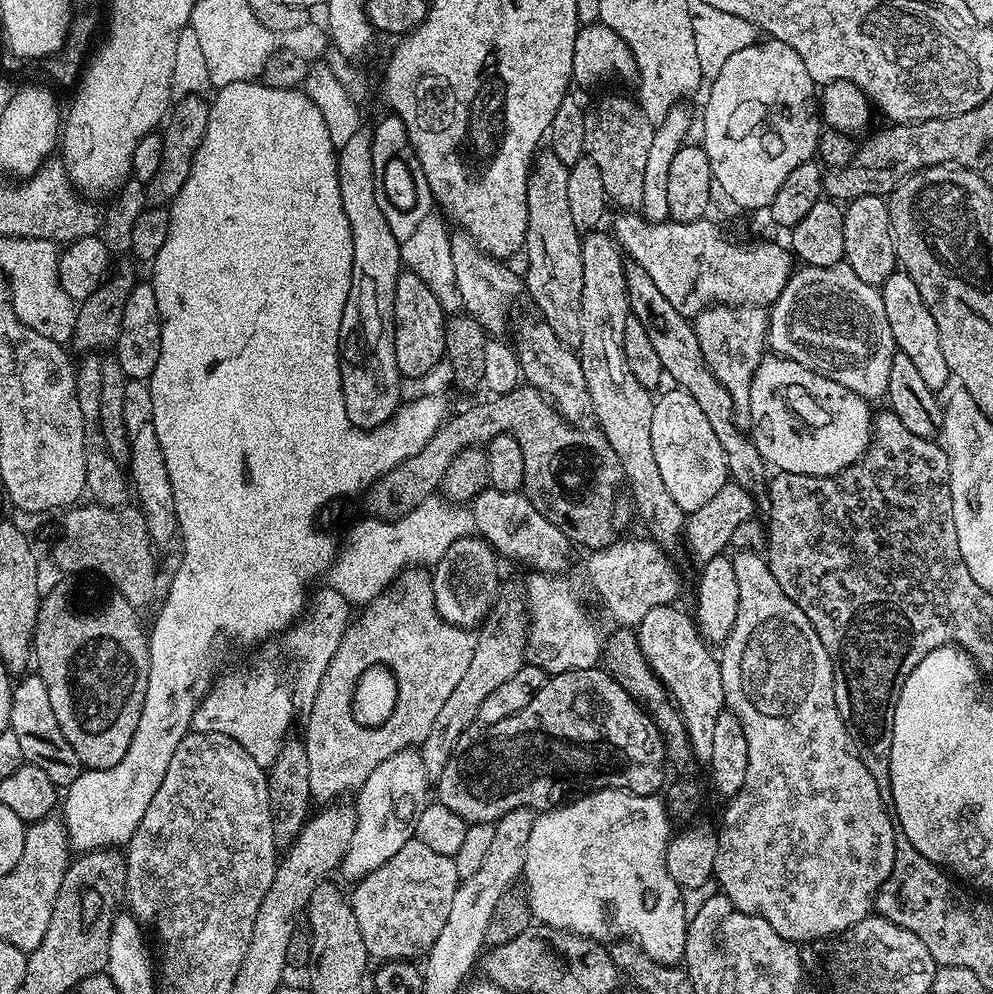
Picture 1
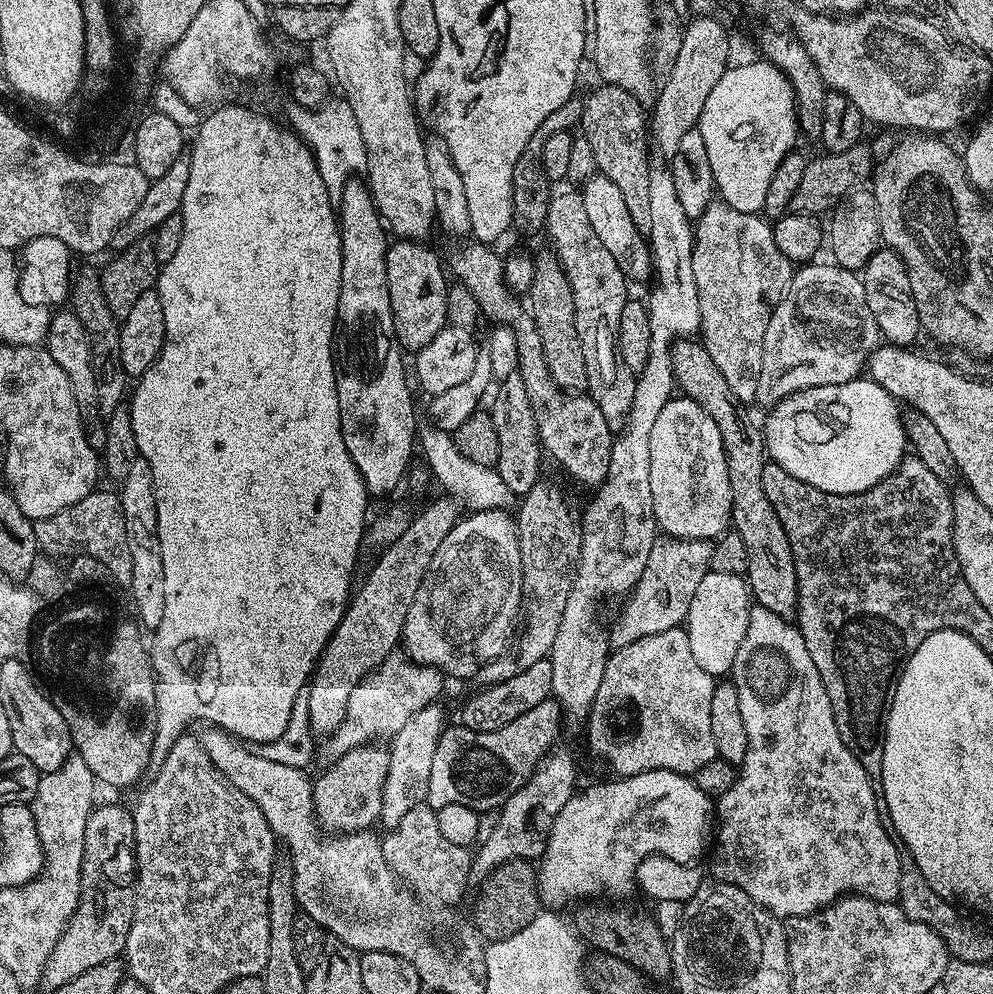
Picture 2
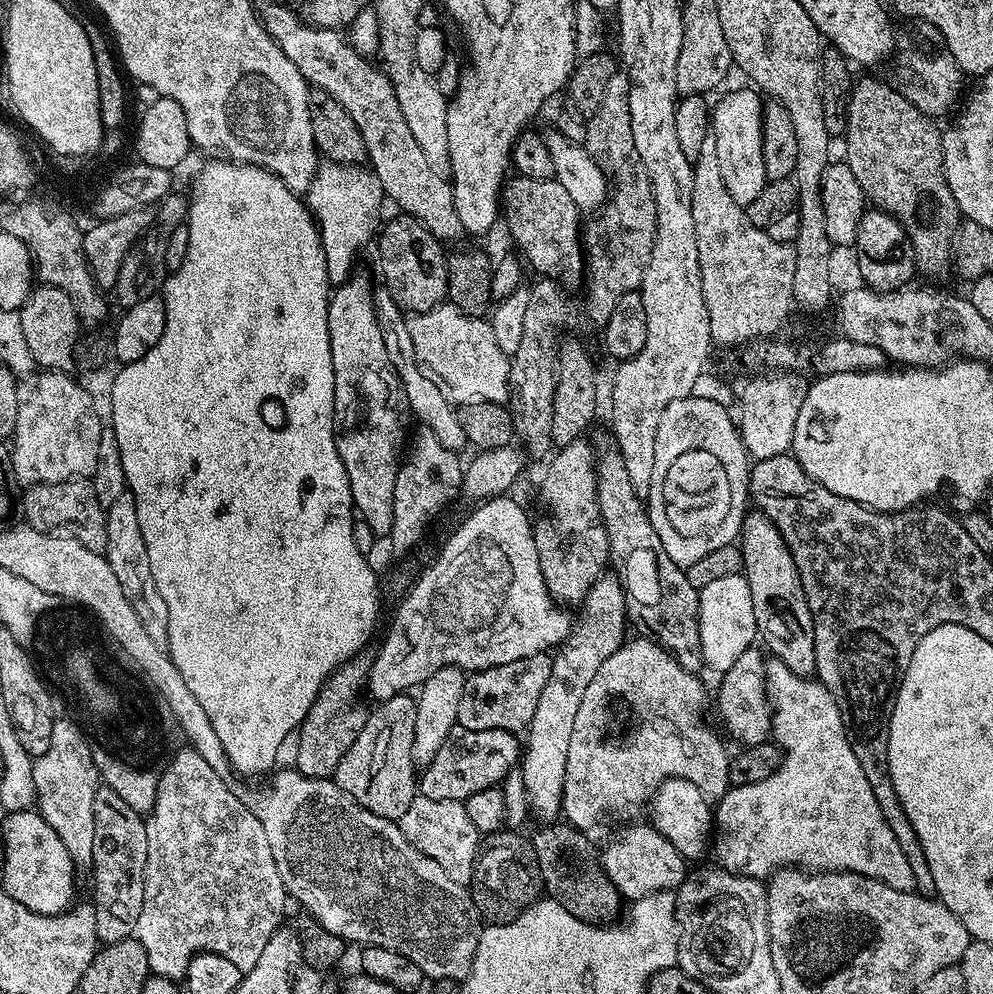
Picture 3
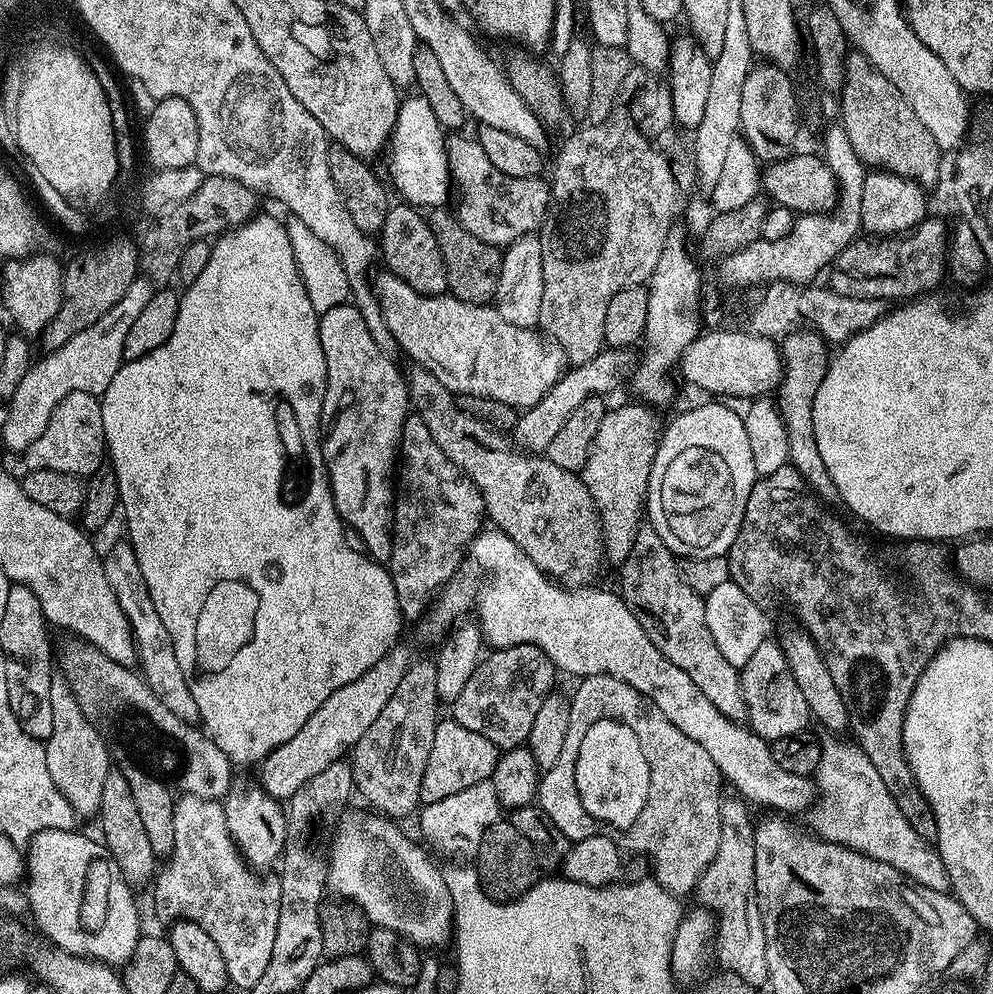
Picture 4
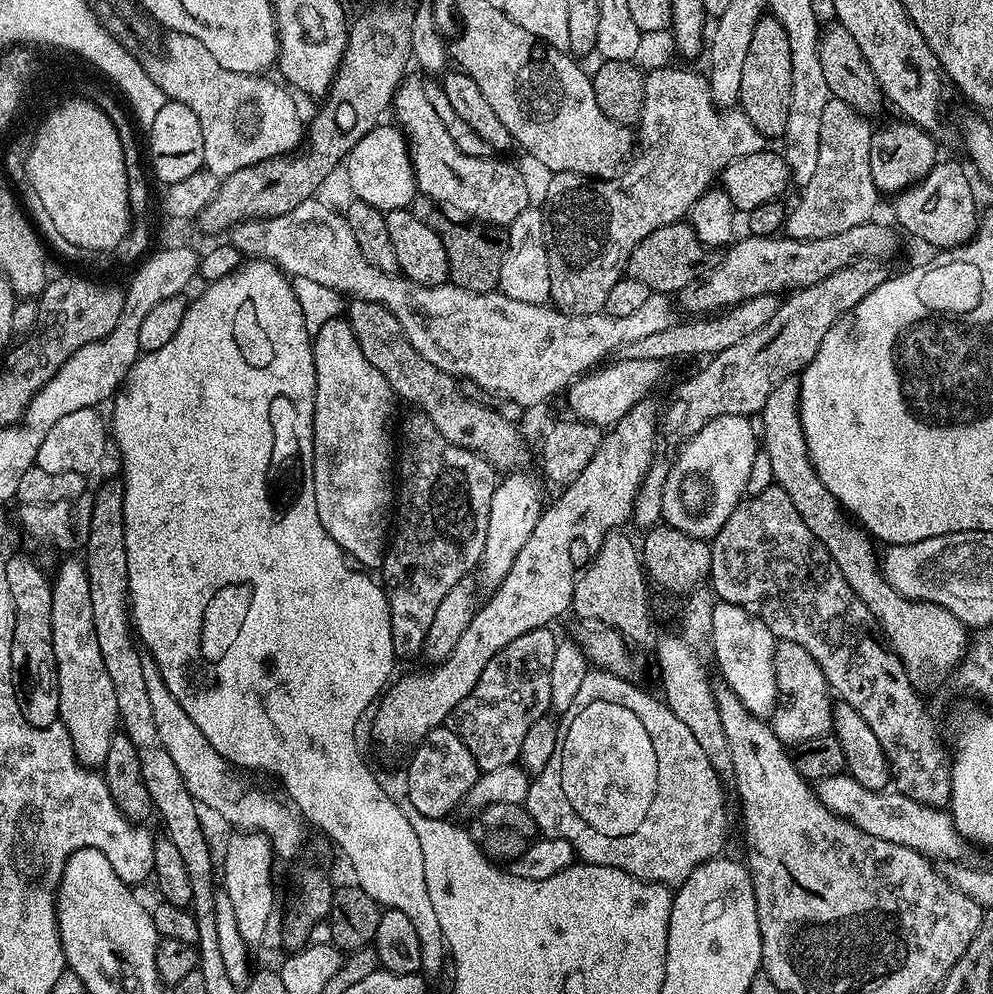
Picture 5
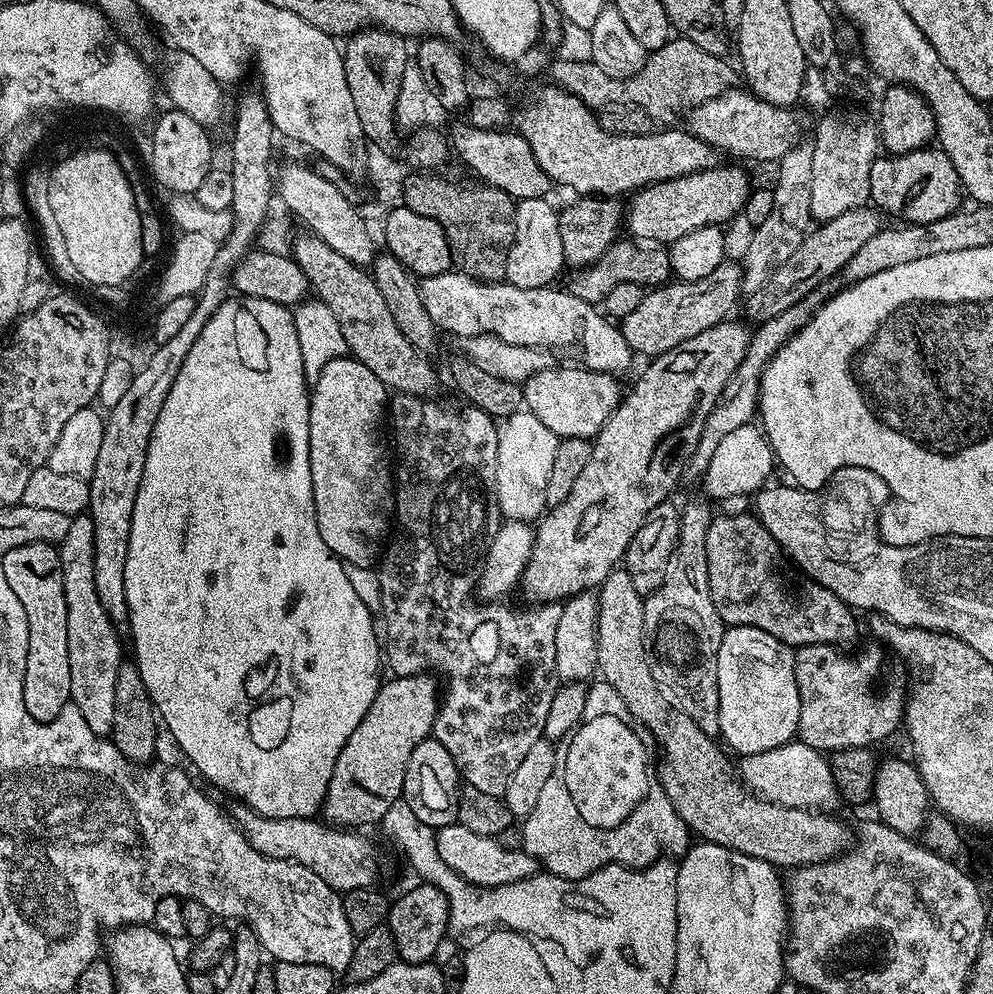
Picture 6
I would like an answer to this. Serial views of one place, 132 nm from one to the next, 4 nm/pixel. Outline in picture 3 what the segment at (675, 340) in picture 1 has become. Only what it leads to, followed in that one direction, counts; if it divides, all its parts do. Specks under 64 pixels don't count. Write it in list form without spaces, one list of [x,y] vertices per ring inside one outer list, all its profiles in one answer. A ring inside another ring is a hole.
[[[759,510],[745,515],[744,525],[740,527],[738,543],[744,559],[742,575],[750,586],[750,602],[754,602],[754,622],[759,639],[764,639],[763,647],[775,659],[780,660],[794,674],[811,677],[816,670],[814,658],[814,618],[798,574],[794,566],[794,554],[786,546],[786,538],[778,534],[778,526],[766,518]]]

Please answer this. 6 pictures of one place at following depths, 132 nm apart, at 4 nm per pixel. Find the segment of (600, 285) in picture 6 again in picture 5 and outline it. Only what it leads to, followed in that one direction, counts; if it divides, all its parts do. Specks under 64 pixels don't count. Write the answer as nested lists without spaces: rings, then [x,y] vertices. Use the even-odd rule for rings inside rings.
[[[681,222],[662,226],[654,230],[654,234],[642,238],[642,242],[638,242],[630,254],[626,272],[638,282],[642,282],[642,286],[646,286],[649,293],[679,294],[686,286],[697,283],[706,270],[713,267],[712,256],[713,253],[700,243],[691,223]]]

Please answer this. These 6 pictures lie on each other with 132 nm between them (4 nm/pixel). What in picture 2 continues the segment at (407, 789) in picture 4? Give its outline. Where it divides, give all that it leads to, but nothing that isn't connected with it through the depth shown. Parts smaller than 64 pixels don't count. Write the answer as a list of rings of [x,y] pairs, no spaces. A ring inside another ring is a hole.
[[[379,743],[363,744],[347,752],[319,777],[312,786],[312,801],[316,807],[316,819],[321,829],[332,834],[366,832],[379,821],[386,776],[389,774],[391,753]]]

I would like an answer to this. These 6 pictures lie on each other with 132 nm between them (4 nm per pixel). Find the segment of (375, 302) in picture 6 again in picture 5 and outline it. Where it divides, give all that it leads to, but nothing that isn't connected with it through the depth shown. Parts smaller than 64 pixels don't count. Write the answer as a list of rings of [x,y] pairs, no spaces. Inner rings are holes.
[[[352,300],[346,308],[346,319],[370,366],[374,366],[374,370],[378,370],[378,374],[382,374],[382,378],[390,382],[393,393],[403,403],[405,400],[406,403],[413,404],[413,409],[430,418],[430,422],[438,426],[438,434],[442,434],[446,442],[454,442],[454,446],[477,452],[487,464],[497,470],[516,470],[523,465],[520,464],[524,460],[524,440],[519,432],[521,429],[506,422],[502,414],[488,405],[466,399],[457,377],[438,370],[434,362],[426,362],[426,358],[422,358],[422,354],[418,354],[418,350],[410,346],[410,338],[406,338],[402,326],[398,326],[398,318],[394,318],[390,310],[374,302]]]

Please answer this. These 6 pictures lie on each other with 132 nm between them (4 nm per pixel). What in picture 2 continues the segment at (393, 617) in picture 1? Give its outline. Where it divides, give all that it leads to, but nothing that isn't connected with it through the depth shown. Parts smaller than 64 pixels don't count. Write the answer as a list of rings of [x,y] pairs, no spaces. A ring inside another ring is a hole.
[[[393,654],[380,667],[368,675],[354,688],[350,694],[350,706],[346,708],[346,718],[338,730],[331,732],[319,749],[319,759],[324,759],[325,765],[332,765],[344,754],[373,742],[391,738],[426,706],[437,703],[441,698],[440,691],[444,688],[445,673],[439,668],[431,668],[429,664],[417,664],[404,654]]]

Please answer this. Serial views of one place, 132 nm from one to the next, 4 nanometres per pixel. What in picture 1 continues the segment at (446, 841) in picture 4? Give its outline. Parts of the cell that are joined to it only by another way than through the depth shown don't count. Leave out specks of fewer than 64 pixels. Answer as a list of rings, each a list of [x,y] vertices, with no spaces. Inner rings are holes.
[[[410,839],[406,842],[406,846],[402,846],[402,850],[398,850],[398,854],[394,854],[394,858],[390,858],[390,862],[386,862],[382,866],[378,866],[378,870],[374,870],[369,876],[365,876],[363,880],[355,885],[356,888],[350,892],[350,903],[354,910],[354,918],[358,918],[358,930],[362,930],[362,942],[366,942],[366,950],[369,957],[373,961],[383,962],[386,960],[406,960],[416,958],[416,955],[427,953],[432,943],[438,938],[438,934],[442,930],[442,926],[446,923],[446,918],[450,914],[450,902],[454,902],[454,894],[456,886],[461,881],[461,876],[456,869],[456,861],[453,857],[446,854],[434,854],[434,850],[430,850],[430,846],[426,846],[424,842],[418,839]]]

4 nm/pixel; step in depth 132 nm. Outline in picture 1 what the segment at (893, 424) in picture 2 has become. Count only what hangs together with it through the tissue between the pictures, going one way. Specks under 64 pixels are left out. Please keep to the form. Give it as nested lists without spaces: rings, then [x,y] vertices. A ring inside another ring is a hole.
[[[775,354],[765,355],[761,360],[758,370],[754,374],[754,382],[750,382],[750,414],[752,415],[752,426],[750,429],[750,439],[756,443],[756,449],[760,457],[769,465],[773,464],[773,469],[781,472],[793,472],[794,474],[806,474],[807,476],[833,476],[834,473],[848,468],[855,460],[859,460],[867,450],[868,444],[872,440],[872,422],[874,412],[869,401],[863,396],[854,394],[850,390],[846,390],[846,386],[838,386],[838,382],[834,382],[825,376],[819,376],[814,370],[810,370],[806,366],[802,366],[793,360],[785,360],[784,357]]]

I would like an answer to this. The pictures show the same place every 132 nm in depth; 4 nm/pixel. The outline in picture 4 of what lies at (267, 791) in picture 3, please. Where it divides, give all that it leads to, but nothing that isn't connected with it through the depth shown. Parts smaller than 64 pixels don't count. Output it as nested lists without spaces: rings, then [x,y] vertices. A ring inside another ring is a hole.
[[[348,812],[336,824],[336,833],[332,836],[332,845],[329,846],[328,852],[326,851],[326,863],[328,865],[327,891],[341,901],[358,905],[366,914],[369,925],[385,928],[386,930],[394,930],[399,936],[406,938],[410,943],[416,945],[416,947],[421,950],[436,950],[432,948],[442,947],[447,940],[449,943],[454,936],[454,925],[452,923],[452,919],[454,918],[454,906],[452,905],[450,890],[446,890],[446,882],[444,881],[441,865],[436,865],[435,862],[428,857],[429,849],[427,847],[424,847],[425,849],[419,848],[402,829],[395,828],[397,825],[393,823],[391,819],[385,818],[380,814],[364,812]]]

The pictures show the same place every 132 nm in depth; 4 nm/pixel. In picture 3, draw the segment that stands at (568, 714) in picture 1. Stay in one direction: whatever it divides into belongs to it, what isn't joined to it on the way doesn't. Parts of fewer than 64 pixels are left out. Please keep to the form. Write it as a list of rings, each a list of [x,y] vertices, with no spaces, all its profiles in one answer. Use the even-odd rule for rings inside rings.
[[[454,727],[442,742],[438,754],[426,765],[418,776],[419,795],[435,800],[469,800],[487,788],[503,785],[513,775],[522,756],[522,744],[517,733],[506,730],[466,730]]]

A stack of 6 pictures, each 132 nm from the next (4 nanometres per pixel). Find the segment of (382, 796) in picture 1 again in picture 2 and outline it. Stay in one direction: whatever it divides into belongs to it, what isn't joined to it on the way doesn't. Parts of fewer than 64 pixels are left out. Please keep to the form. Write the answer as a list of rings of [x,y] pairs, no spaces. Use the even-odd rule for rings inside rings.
[[[439,703],[426,706],[422,710],[418,710],[418,714],[414,714],[414,718],[410,718],[410,722],[406,722],[406,726],[402,726],[402,730],[398,730],[396,736],[391,737],[389,758],[389,774],[386,776],[385,790],[383,794],[381,814],[379,823],[385,824],[385,829],[391,830],[398,826],[398,822],[402,818],[406,818],[406,814],[410,809],[425,803],[428,795],[428,787],[430,786],[430,769],[434,766],[434,750],[438,750],[438,738],[444,732],[446,721],[444,721],[444,712],[440,709]]]

